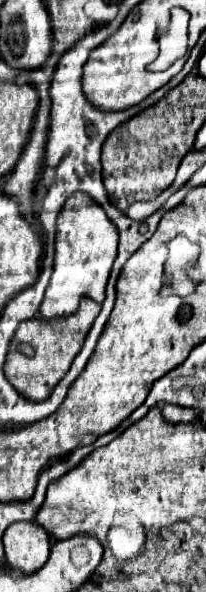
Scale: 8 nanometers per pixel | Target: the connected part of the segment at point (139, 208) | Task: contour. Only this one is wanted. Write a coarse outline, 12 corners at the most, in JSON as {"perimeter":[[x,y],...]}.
{"perimeter":[[133,202],[127,208],[131,220],[145,220],[161,204],[153,202]]}

